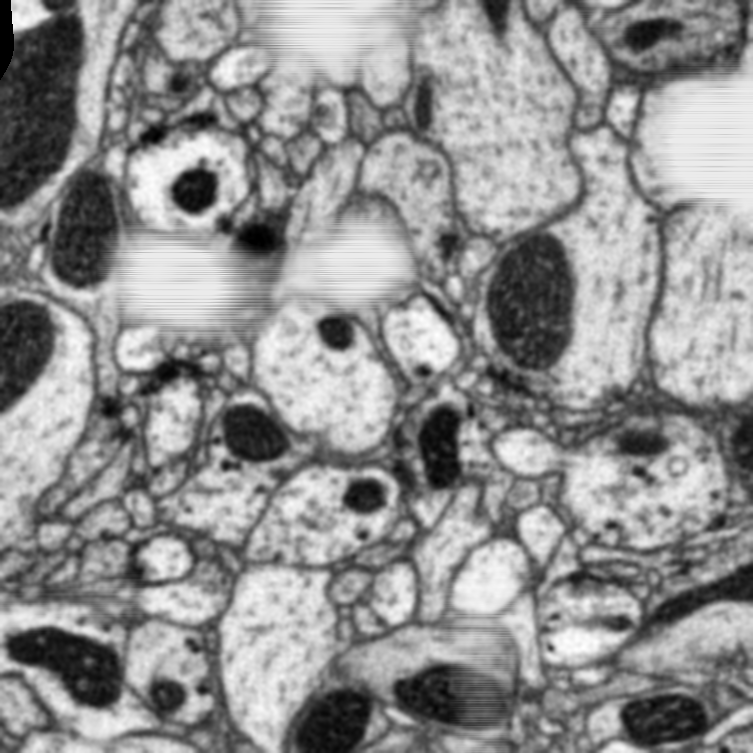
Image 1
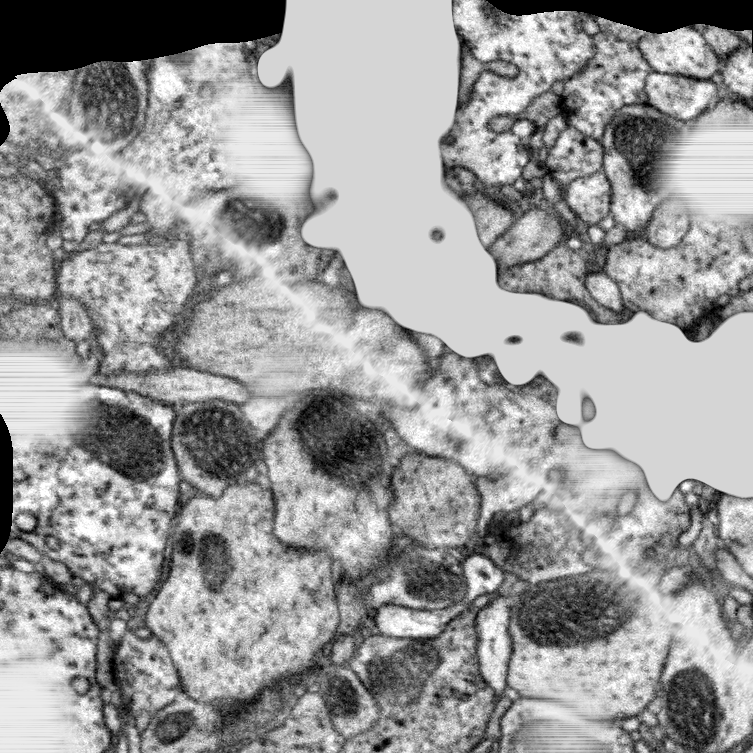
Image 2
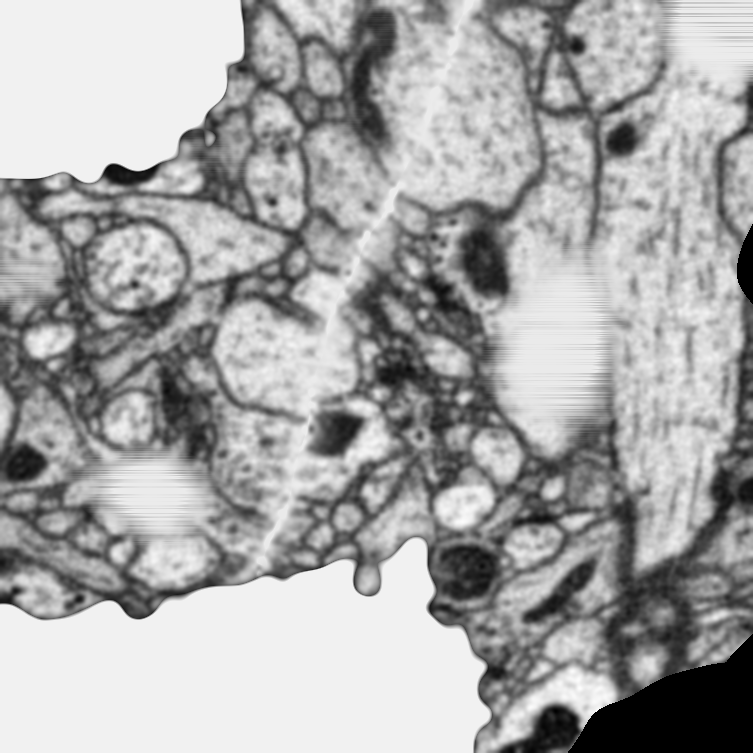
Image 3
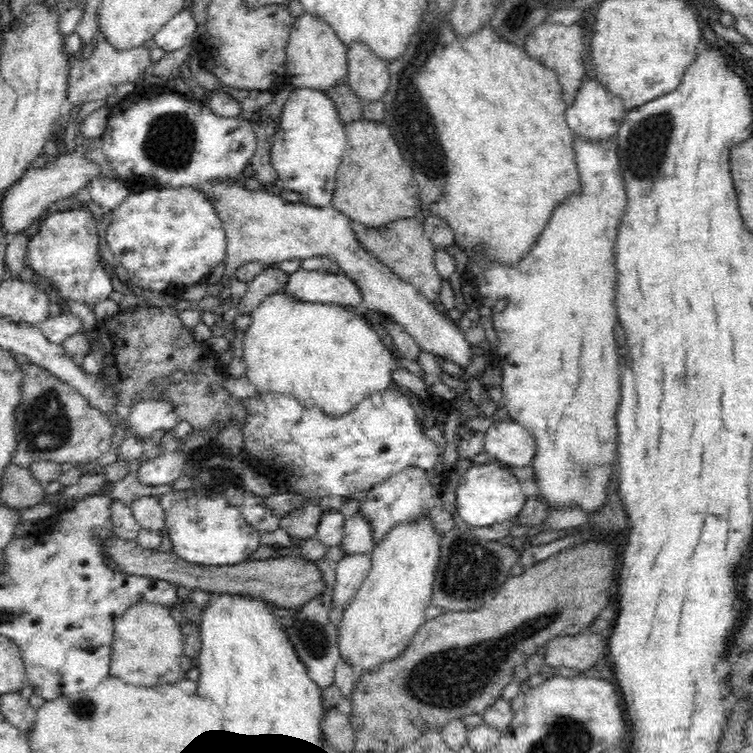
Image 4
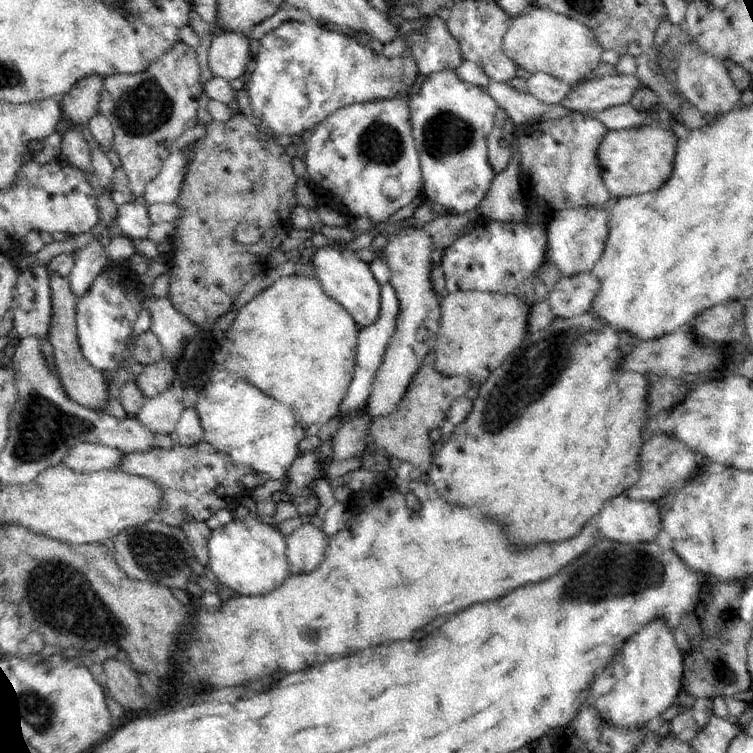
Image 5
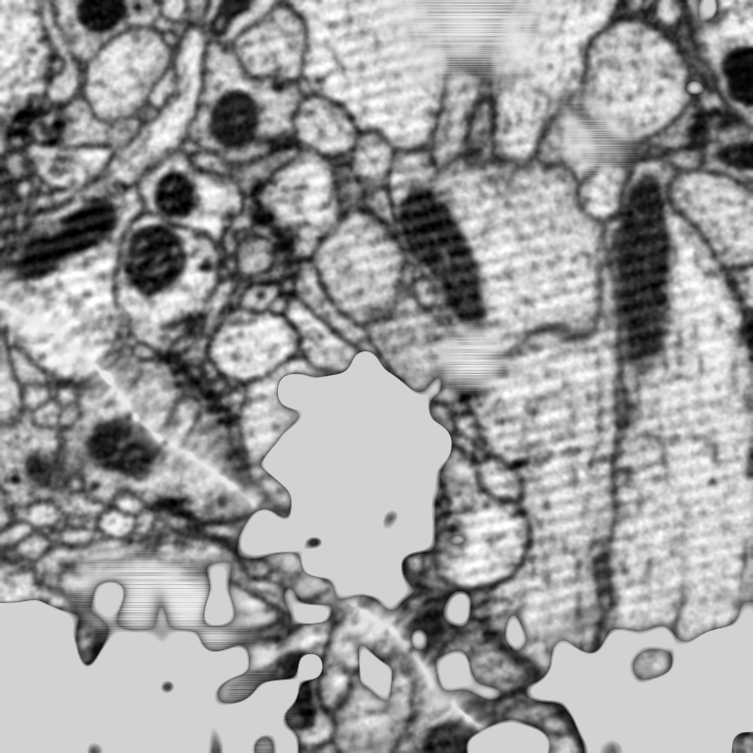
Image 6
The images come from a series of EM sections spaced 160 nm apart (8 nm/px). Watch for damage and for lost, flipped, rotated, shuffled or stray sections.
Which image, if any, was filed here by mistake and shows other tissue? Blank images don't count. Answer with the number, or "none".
2

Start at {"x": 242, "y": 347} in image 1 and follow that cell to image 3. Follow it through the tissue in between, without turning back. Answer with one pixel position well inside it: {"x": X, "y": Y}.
{"x": 267, "y": 463}

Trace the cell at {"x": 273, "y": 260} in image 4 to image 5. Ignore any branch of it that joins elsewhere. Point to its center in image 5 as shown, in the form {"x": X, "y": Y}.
{"x": 406, "y": 255}

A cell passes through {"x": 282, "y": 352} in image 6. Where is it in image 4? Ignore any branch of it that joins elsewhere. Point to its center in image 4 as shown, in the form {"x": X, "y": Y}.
{"x": 315, "y": 288}

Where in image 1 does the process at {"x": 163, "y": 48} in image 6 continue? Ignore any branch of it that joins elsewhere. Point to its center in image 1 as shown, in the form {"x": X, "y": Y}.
{"x": 199, "y": 19}

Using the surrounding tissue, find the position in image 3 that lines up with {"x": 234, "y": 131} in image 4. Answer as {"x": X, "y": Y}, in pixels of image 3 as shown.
{"x": 200, "y": 154}

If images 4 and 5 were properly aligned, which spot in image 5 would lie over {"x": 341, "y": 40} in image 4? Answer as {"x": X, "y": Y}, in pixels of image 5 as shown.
{"x": 610, "y": 246}

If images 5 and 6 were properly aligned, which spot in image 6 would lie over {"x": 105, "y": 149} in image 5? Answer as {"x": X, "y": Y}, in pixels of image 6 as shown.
{"x": 64, "y": 524}

